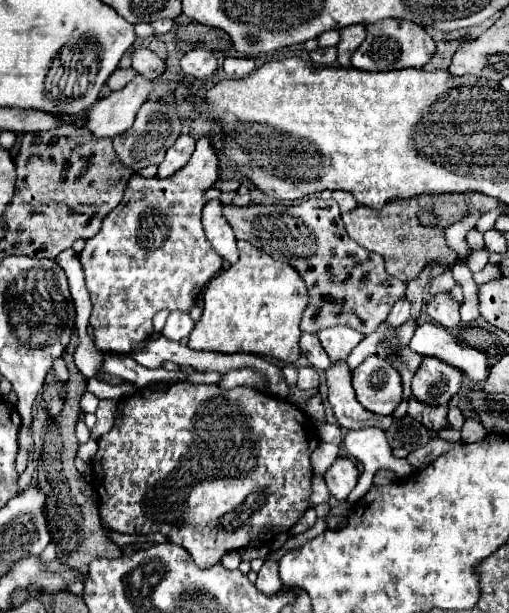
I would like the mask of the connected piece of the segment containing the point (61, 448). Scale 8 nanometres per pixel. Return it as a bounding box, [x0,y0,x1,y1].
[38,334,122,570]

